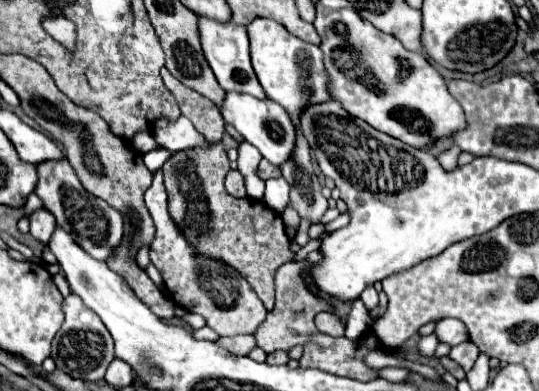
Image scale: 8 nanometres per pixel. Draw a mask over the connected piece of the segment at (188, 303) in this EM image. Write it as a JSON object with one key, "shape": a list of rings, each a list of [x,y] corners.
{"shape":[[[162,170],[154,174],[150,188],[146,190],[146,206],[156,224],[156,236],[150,246],[150,260],[160,270],[164,284],[172,296],[172,300],[188,312],[196,312],[206,318],[208,326],[216,330],[220,336],[236,336],[236,334],[254,334],[256,326],[266,318],[266,308],[250,288],[246,278],[232,266],[222,260],[212,260],[196,252],[180,228],[174,224],[168,212],[168,196],[164,190]]]}

